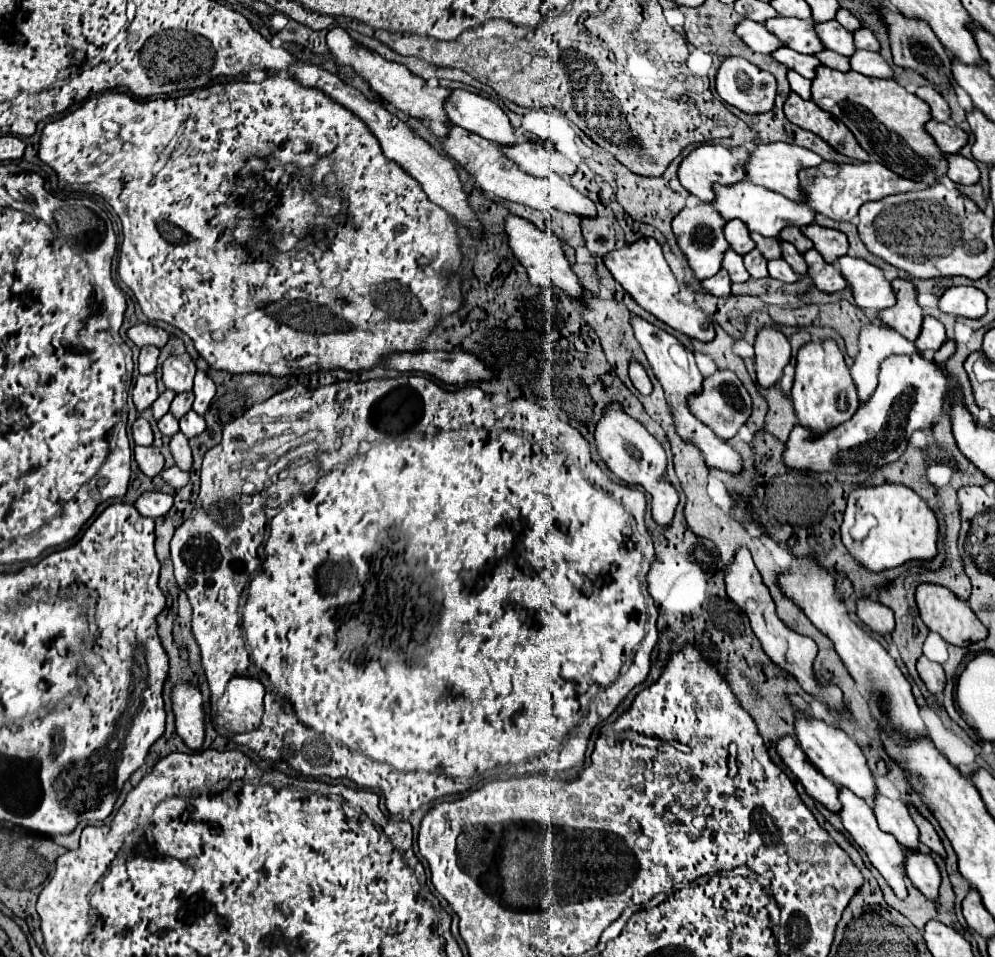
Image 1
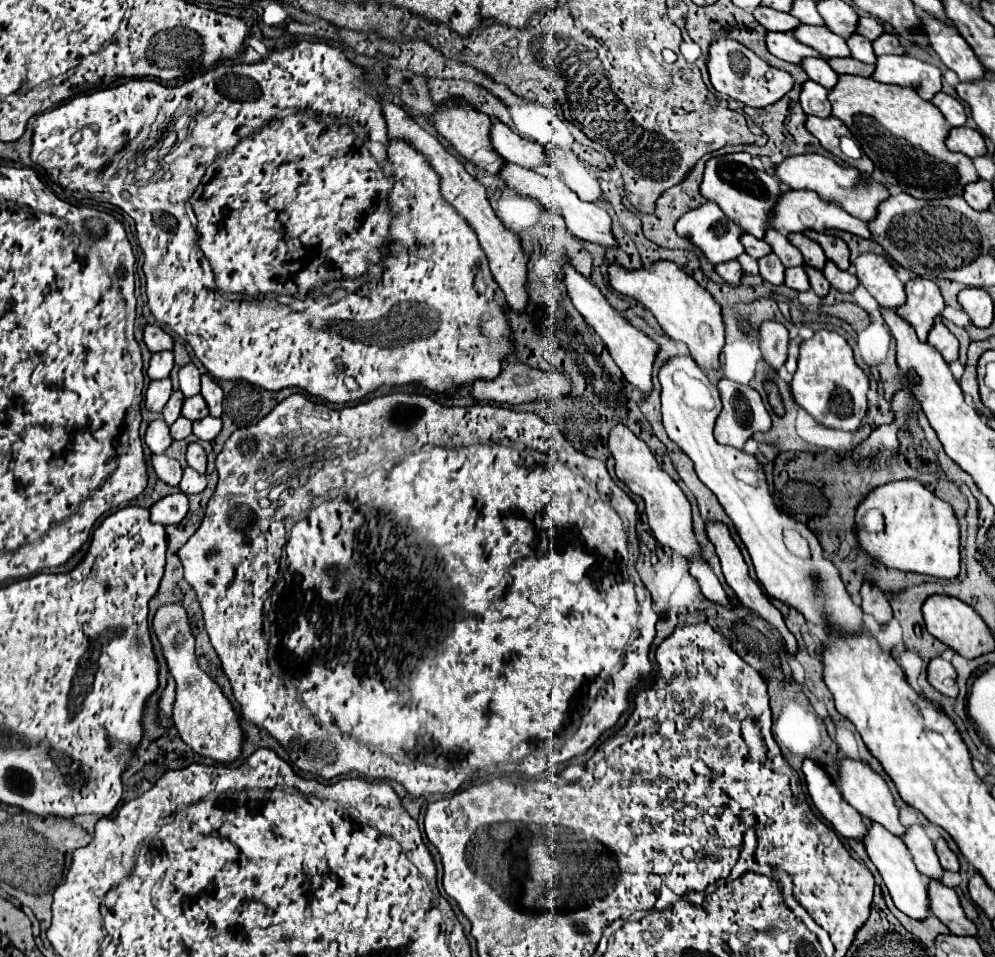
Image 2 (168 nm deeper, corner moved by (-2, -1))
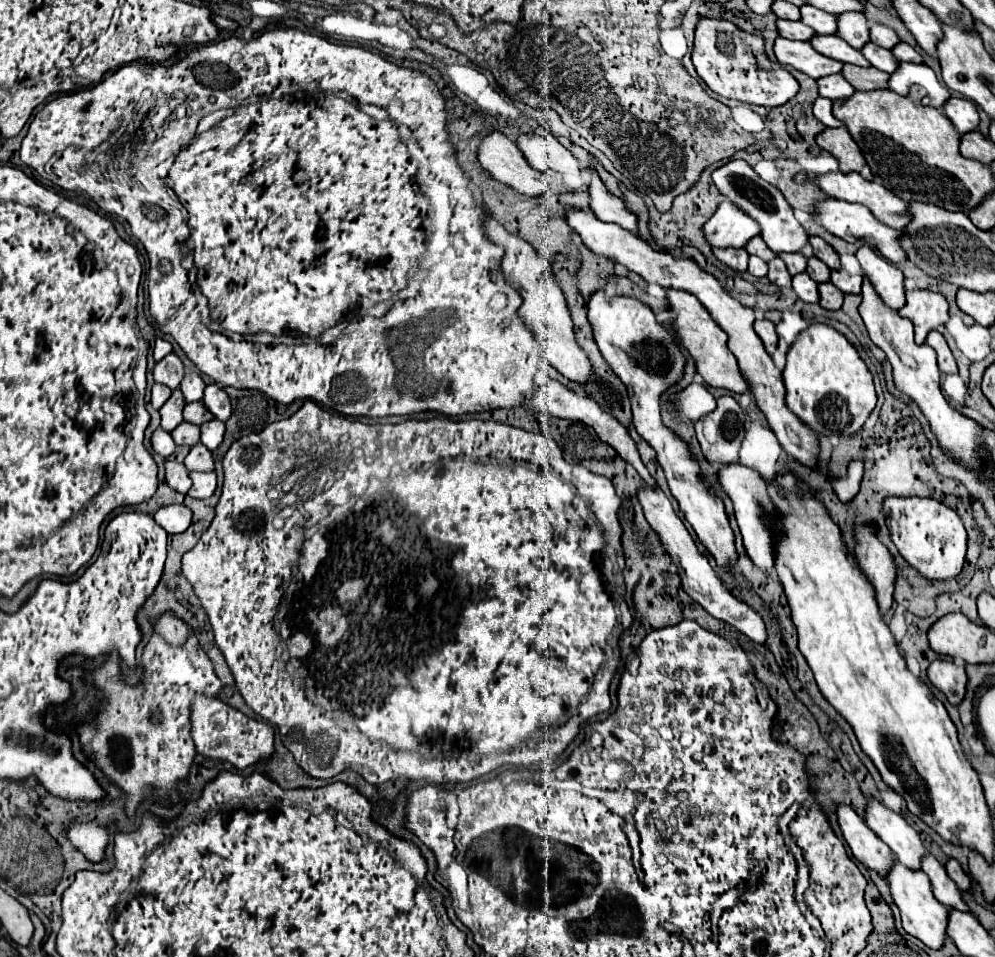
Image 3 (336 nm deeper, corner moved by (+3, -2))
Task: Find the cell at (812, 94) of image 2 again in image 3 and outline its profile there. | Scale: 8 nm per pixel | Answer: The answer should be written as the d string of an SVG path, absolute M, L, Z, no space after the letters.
M817 97L815 103L813 103L813 115L827 127L841 127L843 123L839 123L839 119L833 117L831 113L831 101L829 99L823 99L823 97Z

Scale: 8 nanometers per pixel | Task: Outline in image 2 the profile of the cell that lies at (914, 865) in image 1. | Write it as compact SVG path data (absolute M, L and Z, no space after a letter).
M932 880L930 888L928 888L928 896L930 896L932 914L940 922L944 922L952 934L956 934L956 936L978 936L976 924L970 918L966 918L962 906L960 906L960 900L952 888L944 886L942 882Z

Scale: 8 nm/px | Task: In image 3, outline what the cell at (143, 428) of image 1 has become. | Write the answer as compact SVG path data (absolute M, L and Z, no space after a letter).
M157 427L157 429L153 431L153 435L151 435L151 445L153 445L153 451L159 453L161 457L165 457L165 459L171 457L173 451L175 451L175 441L173 441L171 433L163 431L161 427Z

